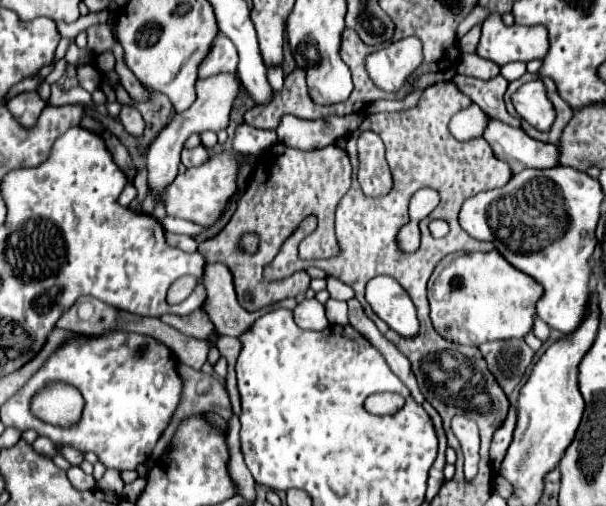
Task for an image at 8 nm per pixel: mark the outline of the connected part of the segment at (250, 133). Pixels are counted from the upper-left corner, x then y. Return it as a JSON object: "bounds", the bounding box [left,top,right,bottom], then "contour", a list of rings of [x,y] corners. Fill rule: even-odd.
{"bounds":[232,121,274,153],"contour":[[[240,121],[232,139],[232,149],[240,153],[264,153],[272,145],[274,145],[274,131],[256,129],[246,121]]]}

